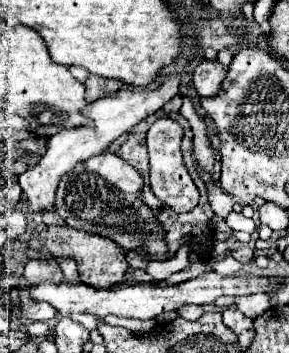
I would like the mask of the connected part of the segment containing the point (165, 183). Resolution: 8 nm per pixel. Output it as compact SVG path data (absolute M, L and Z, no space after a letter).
M171 118L157 119L146 135L146 145L149 156L150 186L159 200L171 206L175 212L189 212L199 202L200 193L191 179L184 163L180 149L183 128Z

